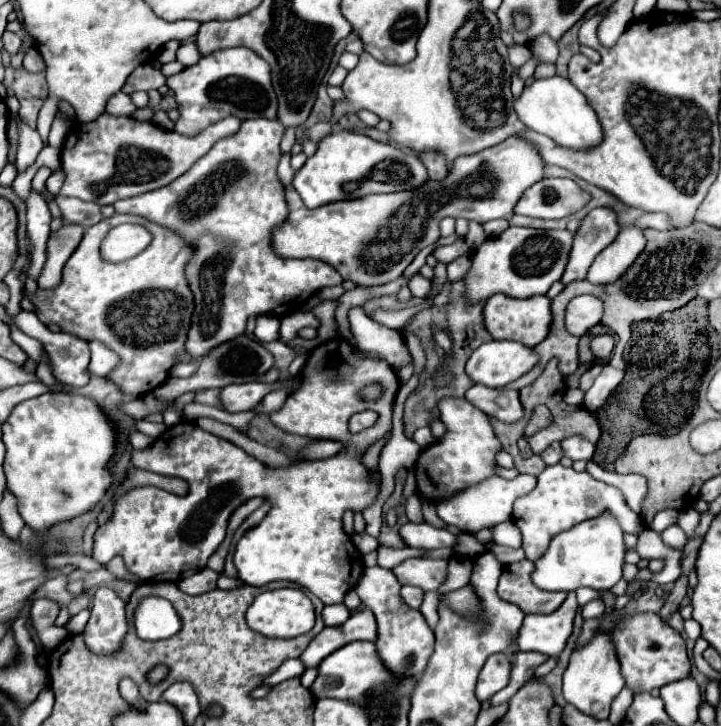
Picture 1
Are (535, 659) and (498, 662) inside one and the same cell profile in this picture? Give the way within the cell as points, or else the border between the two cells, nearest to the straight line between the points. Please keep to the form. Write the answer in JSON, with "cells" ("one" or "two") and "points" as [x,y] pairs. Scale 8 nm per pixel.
{"cells":"two","points":[[490,699],[497,691],[507,686],[510,675],[511,655]]}

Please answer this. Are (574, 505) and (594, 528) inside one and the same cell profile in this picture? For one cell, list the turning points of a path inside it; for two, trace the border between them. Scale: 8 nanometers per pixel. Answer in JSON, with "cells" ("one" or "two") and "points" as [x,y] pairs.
{"cells":"two","points":[[533,562],[547,550],[548,544],[555,535],[589,519],[596,519],[606,512],[615,517],[624,533]]}

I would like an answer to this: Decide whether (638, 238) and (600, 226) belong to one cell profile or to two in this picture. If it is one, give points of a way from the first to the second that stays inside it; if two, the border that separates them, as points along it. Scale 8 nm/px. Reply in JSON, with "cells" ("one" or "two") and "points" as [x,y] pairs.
{"cells":"two","points":[[586,278],[589,267],[597,258],[597,255],[615,241],[621,227]]}

